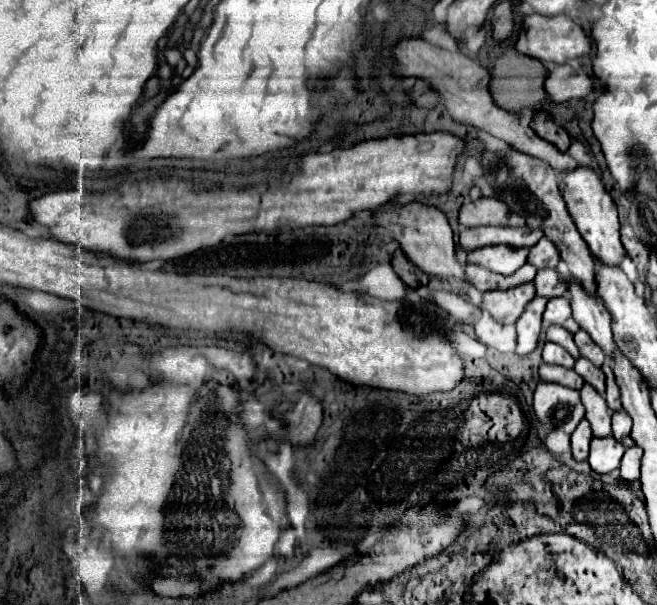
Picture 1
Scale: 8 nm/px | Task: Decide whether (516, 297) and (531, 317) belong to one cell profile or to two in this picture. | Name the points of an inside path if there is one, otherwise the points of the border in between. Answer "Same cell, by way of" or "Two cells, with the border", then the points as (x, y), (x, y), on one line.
Two cells, with the border (516, 323), (516, 321), (519, 319), (519, 316), (522, 314), (522, 311), (524, 311), (524, 309), (526, 308), (526, 305), (536, 295)

